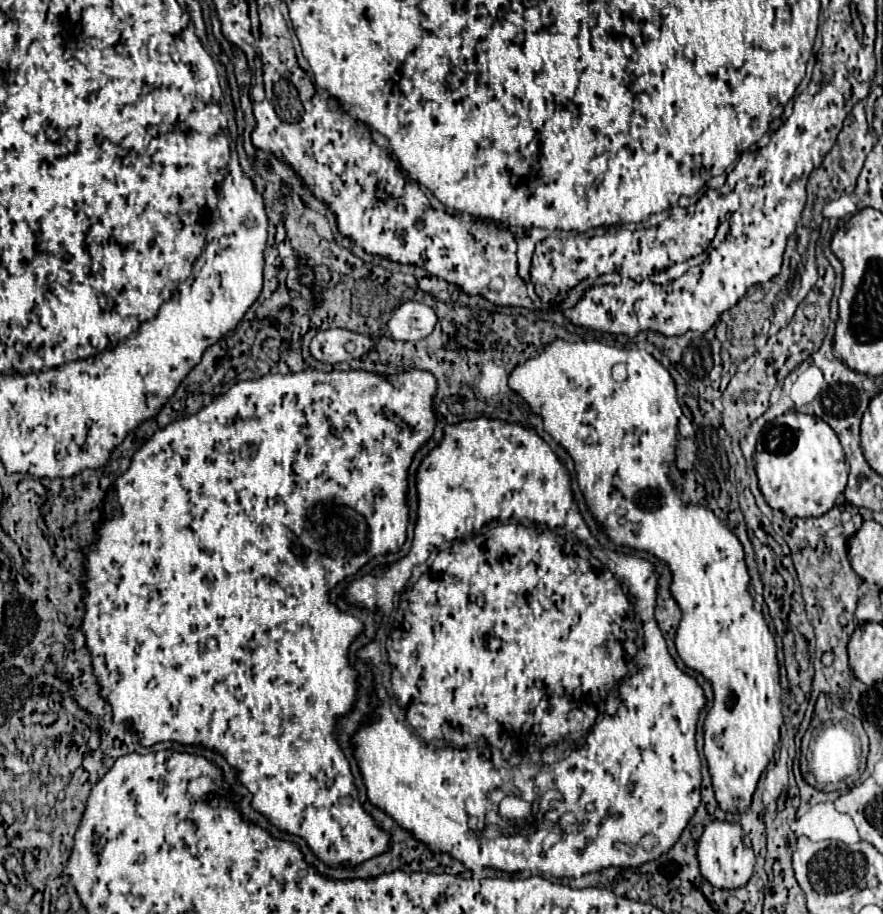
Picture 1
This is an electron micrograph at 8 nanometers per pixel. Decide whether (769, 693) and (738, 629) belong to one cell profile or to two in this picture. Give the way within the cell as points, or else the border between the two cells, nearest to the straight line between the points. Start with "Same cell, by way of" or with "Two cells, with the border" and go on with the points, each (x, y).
Same cell, by way of (770, 686), (755, 662)

